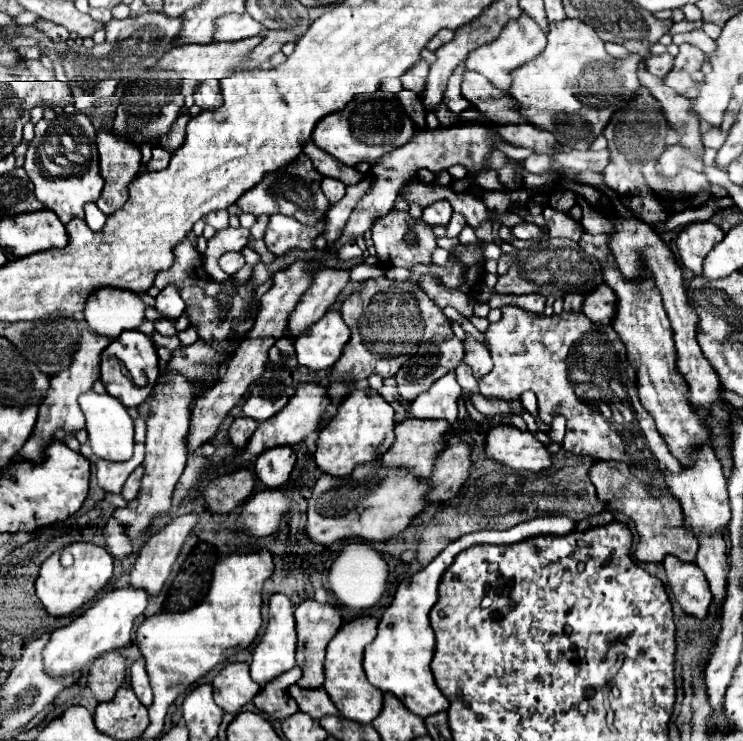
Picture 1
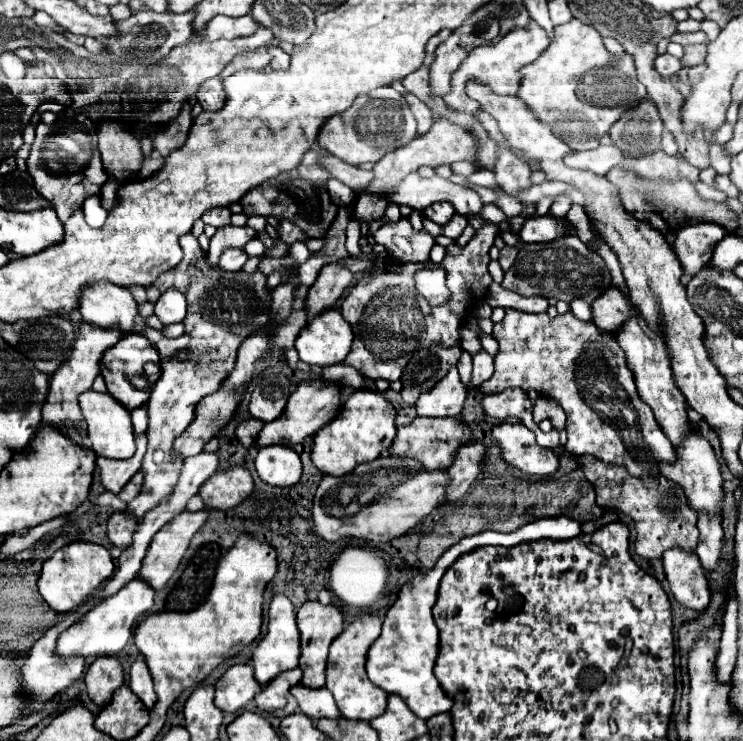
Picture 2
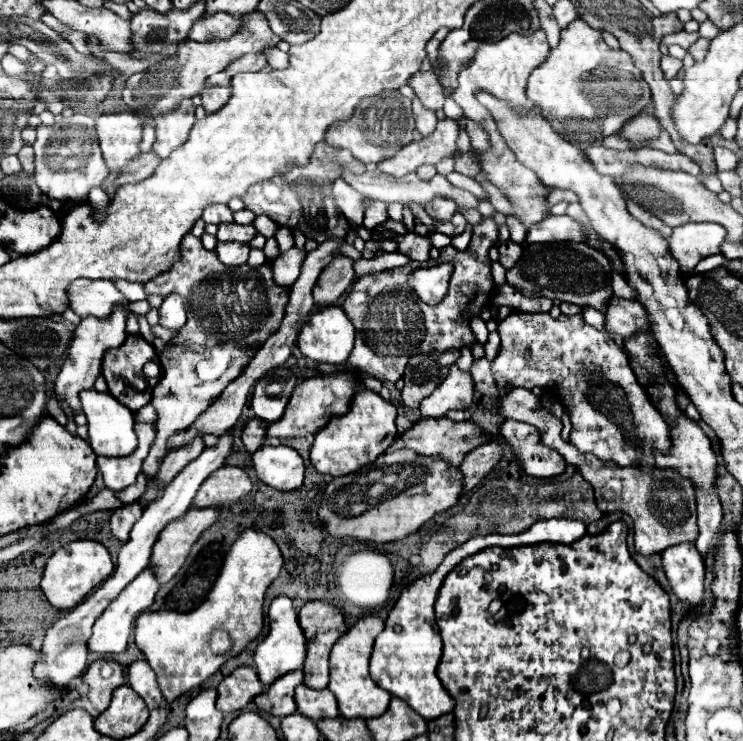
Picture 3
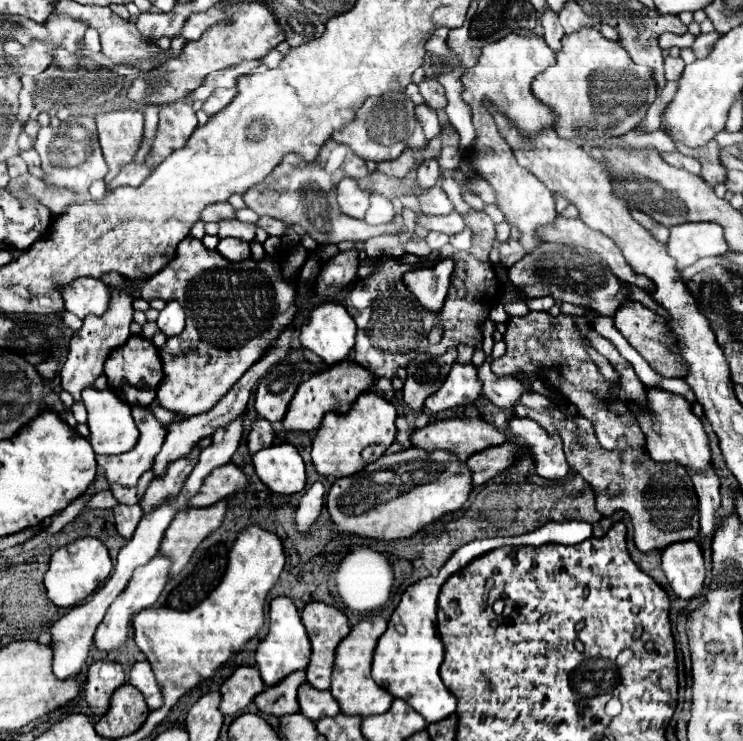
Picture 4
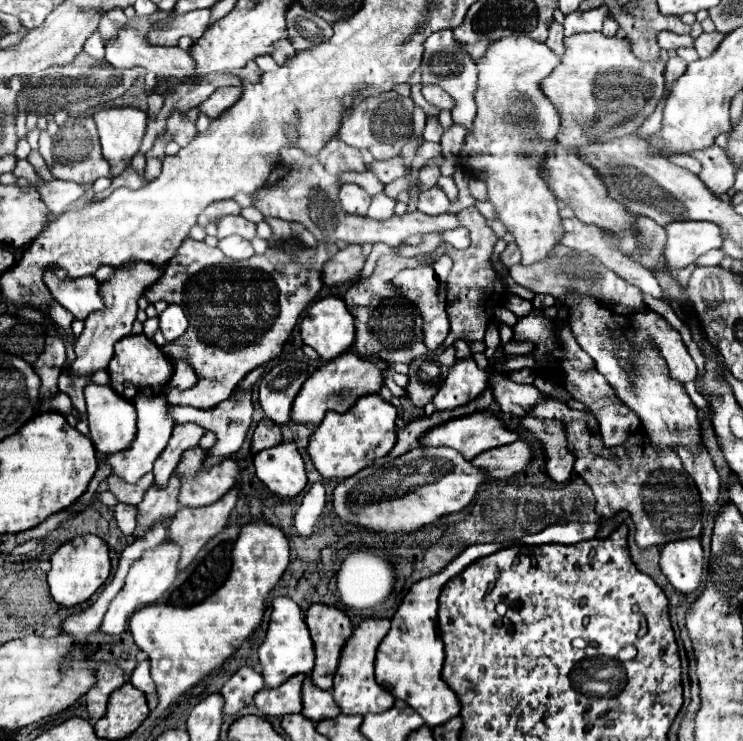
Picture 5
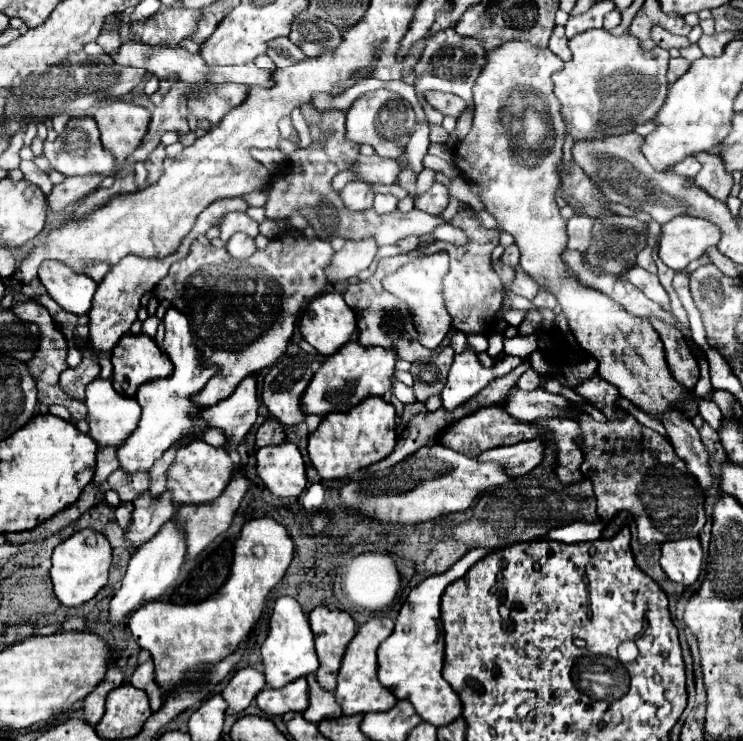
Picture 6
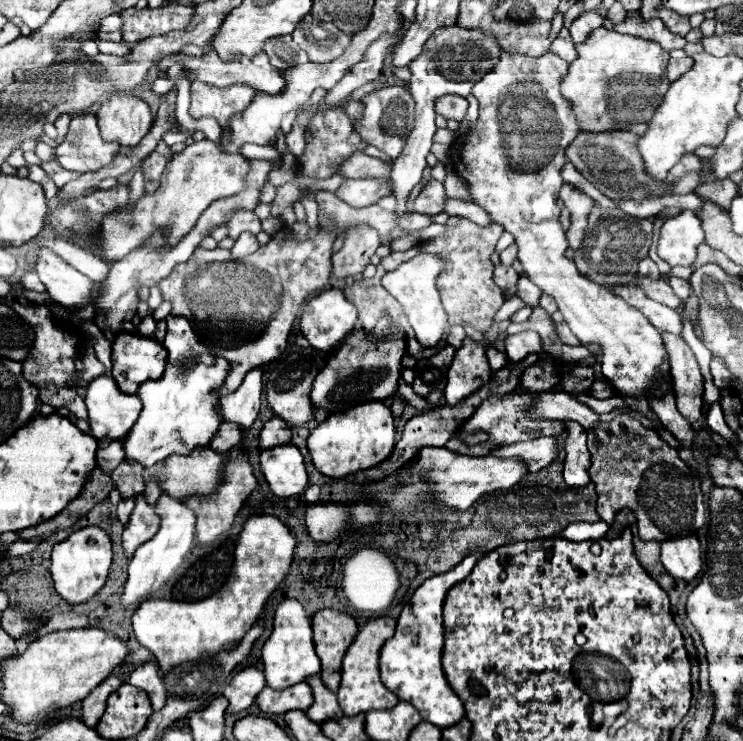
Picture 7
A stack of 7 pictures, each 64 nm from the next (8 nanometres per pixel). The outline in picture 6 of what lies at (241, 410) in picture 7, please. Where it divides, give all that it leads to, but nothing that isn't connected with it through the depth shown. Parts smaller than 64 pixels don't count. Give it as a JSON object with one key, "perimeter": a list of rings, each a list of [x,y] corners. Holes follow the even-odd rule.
{"perimeter":[[[254,374],[246,376],[232,396],[206,408],[200,414],[212,428],[222,428],[228,436],[228,446],[236,446],[244,440],[246,432],[254,426],[258,416],[258,380]]]}

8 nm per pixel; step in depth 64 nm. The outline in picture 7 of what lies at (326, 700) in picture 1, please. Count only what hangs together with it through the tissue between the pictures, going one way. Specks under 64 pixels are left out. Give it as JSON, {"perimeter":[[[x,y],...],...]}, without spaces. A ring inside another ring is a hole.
{"perimeter":[[[310,676],[306,682],[310,684],[312,694],[314,694],[314,704],[306,710],[306,716],[308,716],[310,720],[316,720],[318,724],[322,724],[324,720],[342,718],[342,716],[344,716],[342,708],[338,706],[336,694],[330,692],[330,690],[322,684],[320,676]]]}

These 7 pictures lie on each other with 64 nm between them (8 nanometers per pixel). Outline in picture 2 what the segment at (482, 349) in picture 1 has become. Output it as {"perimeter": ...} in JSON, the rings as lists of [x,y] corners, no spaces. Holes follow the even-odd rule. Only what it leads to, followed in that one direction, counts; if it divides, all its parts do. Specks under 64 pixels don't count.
{"perimeter":[[[482,350],[480,354],[474,356],[474,370],[472,370],[470,388],[472,390],[480,390],[484,380],[488,380],[490,376],[492,376],[492,356]]]}

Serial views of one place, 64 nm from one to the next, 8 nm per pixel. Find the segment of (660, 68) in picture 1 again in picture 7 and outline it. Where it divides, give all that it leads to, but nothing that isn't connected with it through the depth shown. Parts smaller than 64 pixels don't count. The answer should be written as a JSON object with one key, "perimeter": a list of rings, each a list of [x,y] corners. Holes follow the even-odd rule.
{"perimeter":[[[684,56],[684,58],[670,58],[670,64],[668,64],[668,70],[666,70],[666,76],[670,82],[674,82],[676,78],[680,78],[684,72],[688,72],[688,68],[692,68],[694,60],[690,56]]]}

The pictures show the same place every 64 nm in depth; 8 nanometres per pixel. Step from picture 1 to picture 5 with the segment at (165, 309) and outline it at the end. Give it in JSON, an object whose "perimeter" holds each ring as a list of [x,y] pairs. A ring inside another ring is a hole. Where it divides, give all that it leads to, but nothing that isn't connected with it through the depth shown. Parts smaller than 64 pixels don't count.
{"perimeter":[[[170,304],[162,314],[160,314],[160,330],[162,330],[164,338],[168,342],[178,340],[188,328],[188,318],[184,316],[184,310],[176,304]],[[162,314],[164,314],[164,318],[162,318]]]}

